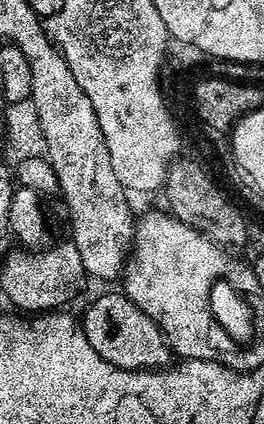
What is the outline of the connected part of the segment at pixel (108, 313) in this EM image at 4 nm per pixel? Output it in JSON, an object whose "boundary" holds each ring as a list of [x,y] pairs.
{"boundary":[[[122,291],[107,292],[97,297],[81,315],[81,331],[89,340],[89,346],[93,346],[101,358],[116,368],[141,372],[162,370],[172,363],[173,353],[162,330]]]}

